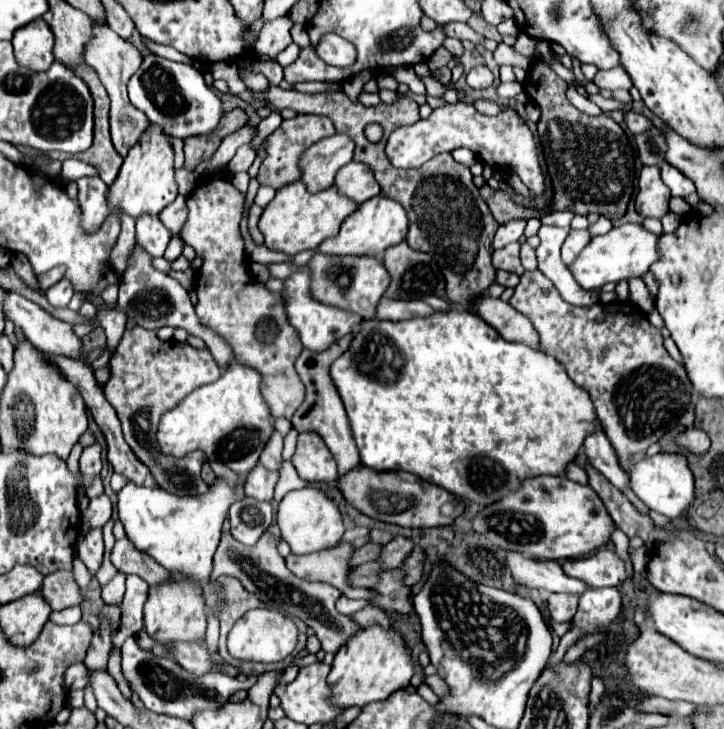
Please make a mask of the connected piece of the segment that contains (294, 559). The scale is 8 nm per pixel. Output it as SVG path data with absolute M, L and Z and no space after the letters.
M340 545L336 549L326 549L308 555L290 553L286 557L286 567L302 579L330 584L348 598L370 600L374 597L372 588L352 587L346 579L350 551L350 545Z

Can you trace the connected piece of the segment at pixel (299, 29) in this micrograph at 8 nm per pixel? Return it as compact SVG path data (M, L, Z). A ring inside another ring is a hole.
M294 25L294 27L292 27L292 39L294 39L294 43L300 45L300 47L308 47L308 45L310 45L310 39L308 39L308 33L306 33L304 25Z

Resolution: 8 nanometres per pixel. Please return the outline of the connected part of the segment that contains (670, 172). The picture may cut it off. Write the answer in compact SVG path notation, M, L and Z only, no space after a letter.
M664 163L660 167L660 171L662 171L662 181L672 191L672 197L688 197L690 193L696 191L694 189L694 183L688 177L684 177L678 169L674 169L672 165Z

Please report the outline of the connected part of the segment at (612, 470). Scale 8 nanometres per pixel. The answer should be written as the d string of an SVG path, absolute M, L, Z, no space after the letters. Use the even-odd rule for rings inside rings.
M596 423L596 429L586 437L584 441L584 449L586 455L590 459L590 463L606 477L610 479L610 483L624 493L624 489L630 485L628 473L622 469L618 455L614 453L612 443L606 439L606 433L602 431L600 423Z

